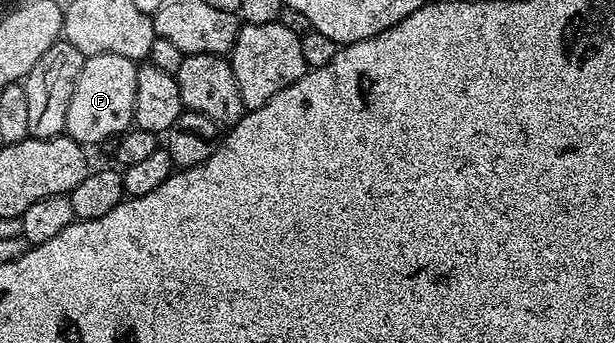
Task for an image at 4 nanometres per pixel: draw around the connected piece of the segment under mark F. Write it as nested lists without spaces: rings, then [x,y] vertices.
[[[93,55],[86,58],[81,67],[81,75],[77,75],[77,83],[73,87],[73,99],[69,99],[69,115],[65,115],[66,136],[72,137],[84,147],[99,147],[103,140],[110,137],[118,138],[132,128],[135,120],[136,95],[136,62],[125,59],[125,55]]]

